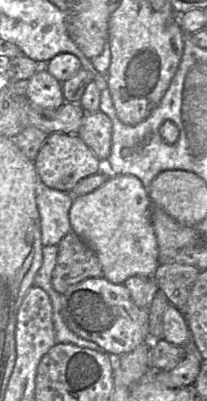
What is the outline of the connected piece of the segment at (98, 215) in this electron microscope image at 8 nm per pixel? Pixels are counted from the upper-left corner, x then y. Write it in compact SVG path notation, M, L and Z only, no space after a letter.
M111 175L99 188L73 198L69 210L71 231L96 253L102 266L102 277L109 282L123 284L132 276L154 277L159 265L159 250L151 221L152 207L148 189L134 175Z

